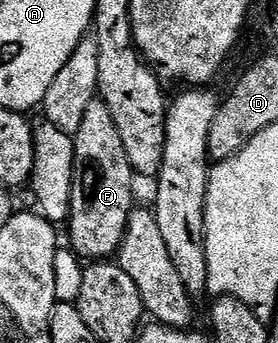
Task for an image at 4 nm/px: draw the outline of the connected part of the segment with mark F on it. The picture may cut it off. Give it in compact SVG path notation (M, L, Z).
M94 99L86 106L82 126L78 126L74 134L74 178L66 229L68 244L76 256L88 262L104 262L119 253L134 207L132 180L134 173L126 158L122 138L118 138L118 126L114 126L106 102Z

